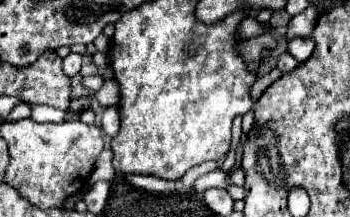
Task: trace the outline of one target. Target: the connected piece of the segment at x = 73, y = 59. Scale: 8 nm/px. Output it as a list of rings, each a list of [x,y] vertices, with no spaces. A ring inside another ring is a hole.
[[[69,53],[65,59],[63,59],[63,71],[69,75],[69,77],[73,77],[73,75],[77,75],[79,73],[79,69],[81,69],[81,55],[79,53]]]

